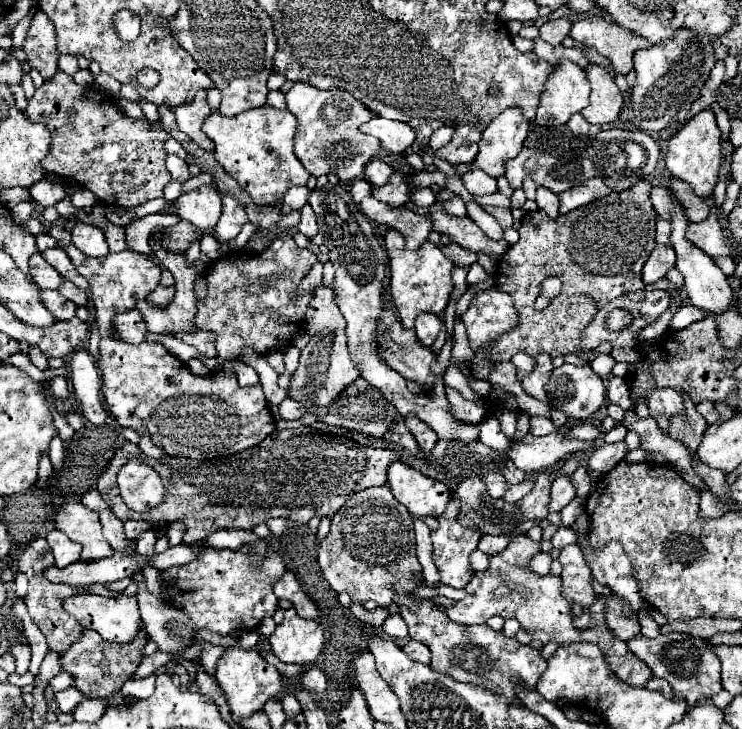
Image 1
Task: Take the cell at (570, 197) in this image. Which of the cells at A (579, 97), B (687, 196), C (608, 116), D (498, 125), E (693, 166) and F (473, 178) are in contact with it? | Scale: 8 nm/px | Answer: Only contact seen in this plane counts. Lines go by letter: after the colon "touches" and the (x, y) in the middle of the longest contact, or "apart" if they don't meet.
A: apart
B: apart
C: apart
D: apart
E: apart
F: apart

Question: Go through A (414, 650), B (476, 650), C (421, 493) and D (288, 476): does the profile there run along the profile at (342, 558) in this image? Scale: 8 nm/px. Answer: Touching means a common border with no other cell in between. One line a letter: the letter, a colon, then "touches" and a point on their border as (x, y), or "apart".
A: apart
B: touches (400, 596)
C: touches (399, 501)
D: touches (357, 492)

